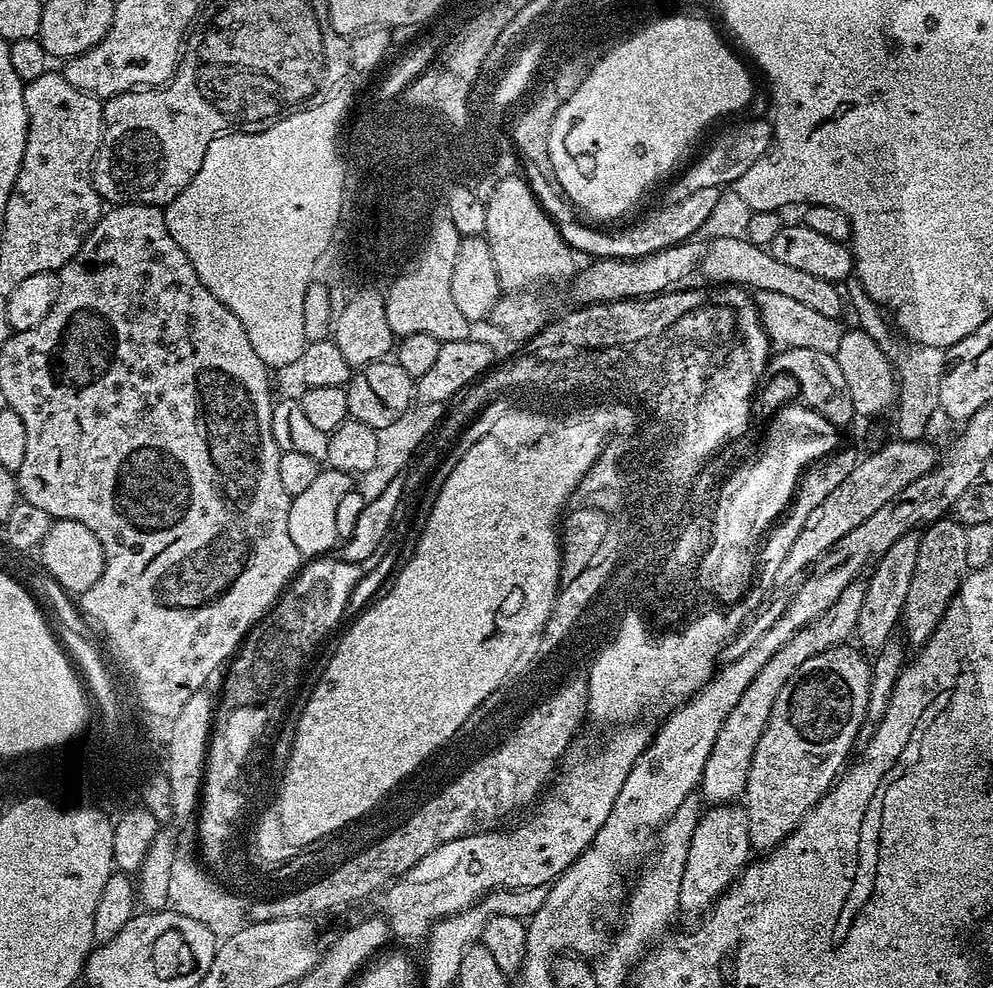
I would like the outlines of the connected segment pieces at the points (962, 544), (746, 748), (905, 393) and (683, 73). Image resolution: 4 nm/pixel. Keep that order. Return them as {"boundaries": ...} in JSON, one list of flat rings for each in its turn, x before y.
{"boundaries":[[[955,518,933,520,923,529,918,546,918,566,914,566,914,578,910,578,910,594,906,594,906,606,902,613,903,623,908,623,906,640,909,645,919,646,938,626,948,609,948,603,956,597,961,582,970,569,966,562,967,527]],[[857,582,846,586,846,590,838,594,836,601,821,616,811,620,800,632,793,634,790,642,786,642,786,646,782,646,782,650,773,654,770,662,766,662,766,666,758,670,754,682,750,682,750,686,746,688,734,710,730,710,726,722,722,722,722,730,718,730,718,738,714,738,710,758,706,758,698,792,709,800,707,802,709,805,735,801,743,793,754,758,754,746,758,746,758,738,762,738,762,730,766,730,766,722,770,722,770,710,774,710,774,701,778,699,782,686,790,682,790,678,798,670,798,666,802,666,802,662,807,662,816,654,835,648,837,644,845,643,855,633,858,614,862,614,863,597,863,583]],[[849,281,846,287,848,287,848,292,846,288,846,300,850,312,853,312,856,318,857,327,870,335,870,338,873,338,874,342,881,347,888,360,893,362,897,373,897,437,904,441,921,440,927,435,925,432,930,420,939,411,938,395,941,389,942,374,947,364,947,353,938,347,914,344,904,339,895,329,891,328,890,324,888,326,883,309,866,294,865,288,859,281]],[[702,17,698,20,663,20,656,24,656,28,642,30,641,36,630,38,623,46,618,46,616,52,611,52,608,55,608,60,601,62,600,68,592,68,587,78,578,86,578,90,558,106,558,110,550,122,548,153,552,163,552,174,556,177,560,191,585,217,593,216,593,218,588,217,593,221,616,220,619,216,626,215,647,194,648,188,654,187,683,158,684,151,692,144,692,139,707,124,714,123,719,116,740,112,751,102,752,76,748,72,750,72,749,65,737,62,728,57,728,52,723,52,723,47,719,45,717,36,712,36]]]}

